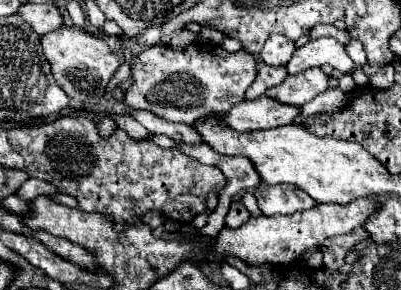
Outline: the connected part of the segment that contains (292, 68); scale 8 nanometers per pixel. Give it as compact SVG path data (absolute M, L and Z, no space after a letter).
M317 38L317 40L309 40L305 46L293 52L291 60L287 62L287 72L299 74L307 68L321 64L331 64L335 70L343 74L355 68L353 60L347 56L345 48L335 38Z

